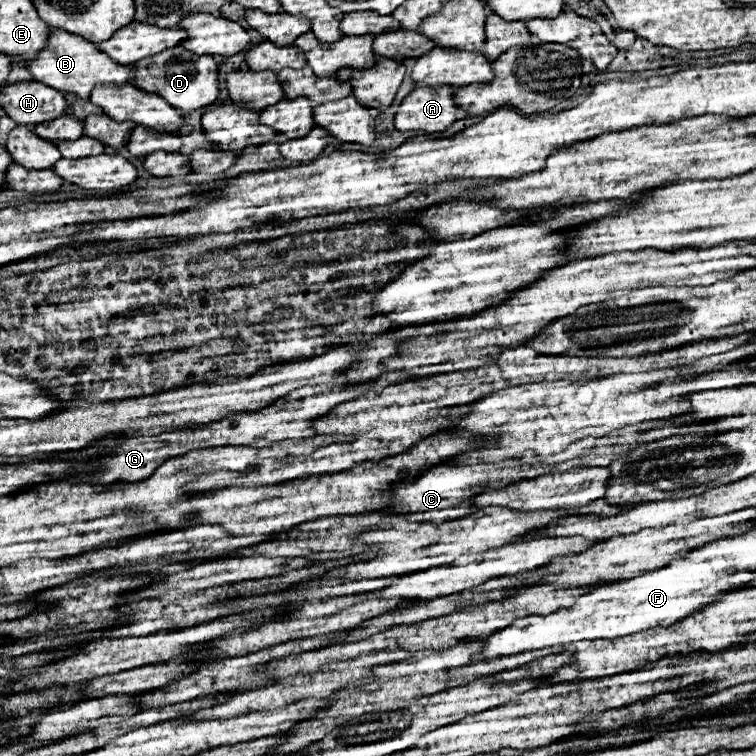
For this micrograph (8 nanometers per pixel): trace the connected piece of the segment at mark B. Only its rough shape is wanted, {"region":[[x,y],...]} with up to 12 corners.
{"region":[[50,30],[28,60],[36,82],[88,98],[96,84],[124,84],[120,66],[92,42]]}

